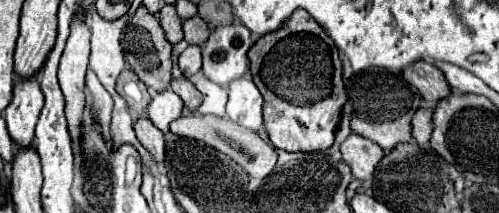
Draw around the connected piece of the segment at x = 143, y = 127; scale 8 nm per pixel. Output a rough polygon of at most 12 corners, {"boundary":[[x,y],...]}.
{"boundary":[[148,118],[134,122],[136,138],[156,160],[164,158],[164,134]]}

